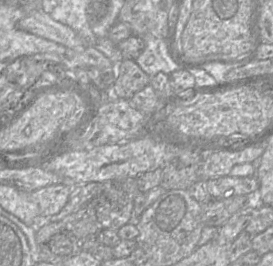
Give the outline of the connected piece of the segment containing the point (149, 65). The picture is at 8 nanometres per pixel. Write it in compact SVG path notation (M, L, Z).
M145 33L142 38L145 48L135 61L147 75L153 78L159 72L170 75L181 69L182 66L171 57L165 37Z

